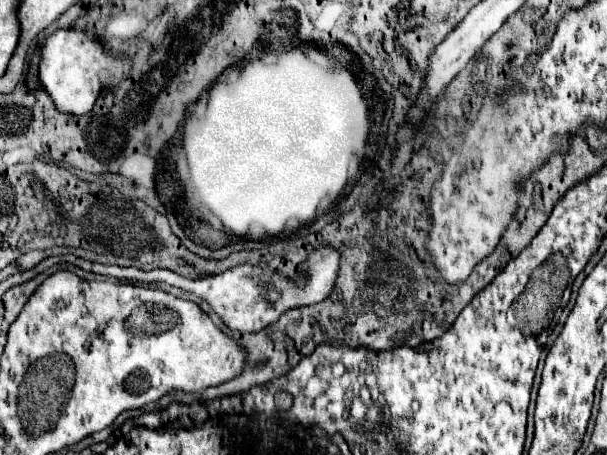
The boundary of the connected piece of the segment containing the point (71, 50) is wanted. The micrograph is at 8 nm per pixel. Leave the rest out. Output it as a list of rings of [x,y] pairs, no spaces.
[[[56,30],[42,48],[40,82],[60,112],[78,116],[90,112],[100,90],[118,86],[128,76],[128,72],[130,62],[124,56],[114,56],[112,52],[104,50],[98,38],[88,36],[82,30]]]

